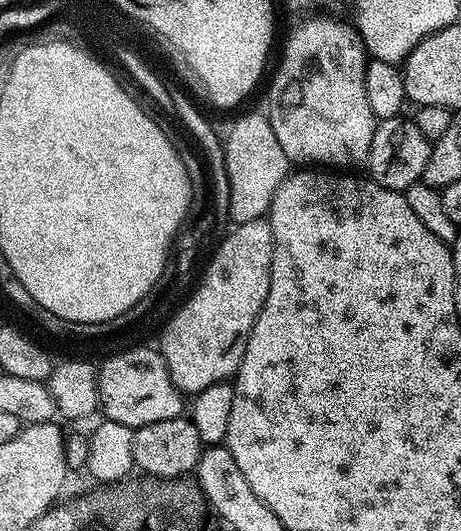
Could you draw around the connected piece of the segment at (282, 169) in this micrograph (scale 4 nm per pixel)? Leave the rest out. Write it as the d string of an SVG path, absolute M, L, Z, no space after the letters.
M264 112L245 113L229 129L229 134L223 137L223 152L227 179L230 187L228 219L233 220L234 226L252 221L260 221L268 214L275 191L284 183L291 172L291 162L283 155L283 147L279 147L279 139L275 139L275 131L271 131L271 123Z

